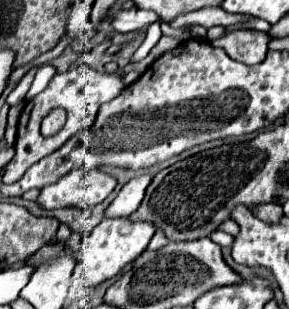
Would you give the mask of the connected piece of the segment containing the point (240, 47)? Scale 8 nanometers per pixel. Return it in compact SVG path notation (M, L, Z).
M233 30L227 36L213 40L213 46L223 48L233 60L245 64L259 64L263 62L269 50L271 34L259 30Z

